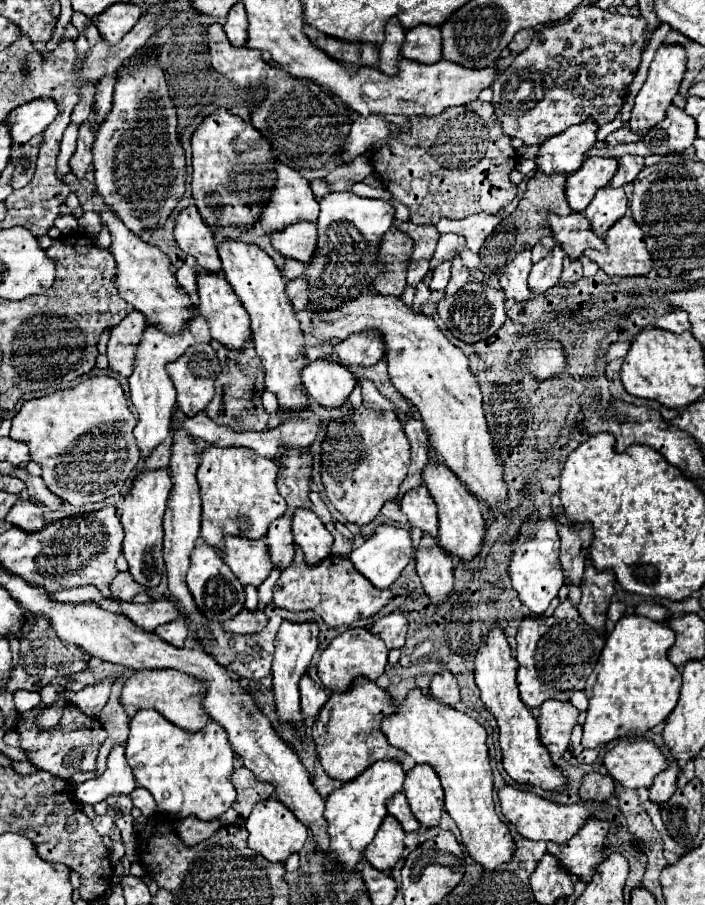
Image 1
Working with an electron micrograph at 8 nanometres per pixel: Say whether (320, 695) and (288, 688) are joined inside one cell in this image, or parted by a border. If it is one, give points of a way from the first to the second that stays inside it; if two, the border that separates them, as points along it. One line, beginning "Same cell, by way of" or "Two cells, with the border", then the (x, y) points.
Two cells, with the border (304, 717), (303, 712), (301, 711), (300, 704), (299, 681), (300, 678), (306, 673)

